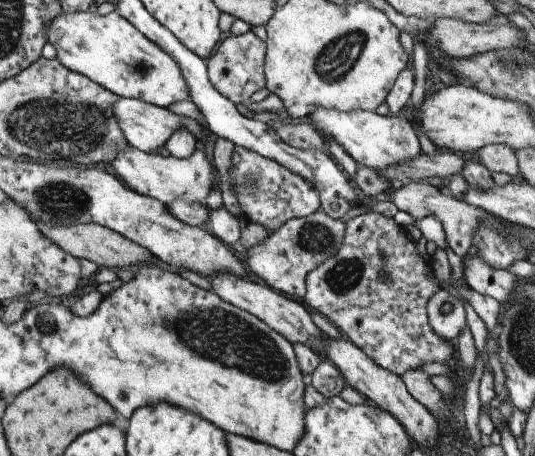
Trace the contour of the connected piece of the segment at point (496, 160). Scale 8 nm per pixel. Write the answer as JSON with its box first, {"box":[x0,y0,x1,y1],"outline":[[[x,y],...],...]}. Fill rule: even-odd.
{"box":[474,144,519,177],"outline":[[[491,144],[474,153],[489,172],[503,172],[512,177],[518,175],[519,166],[514,149],[503,144]]]}

